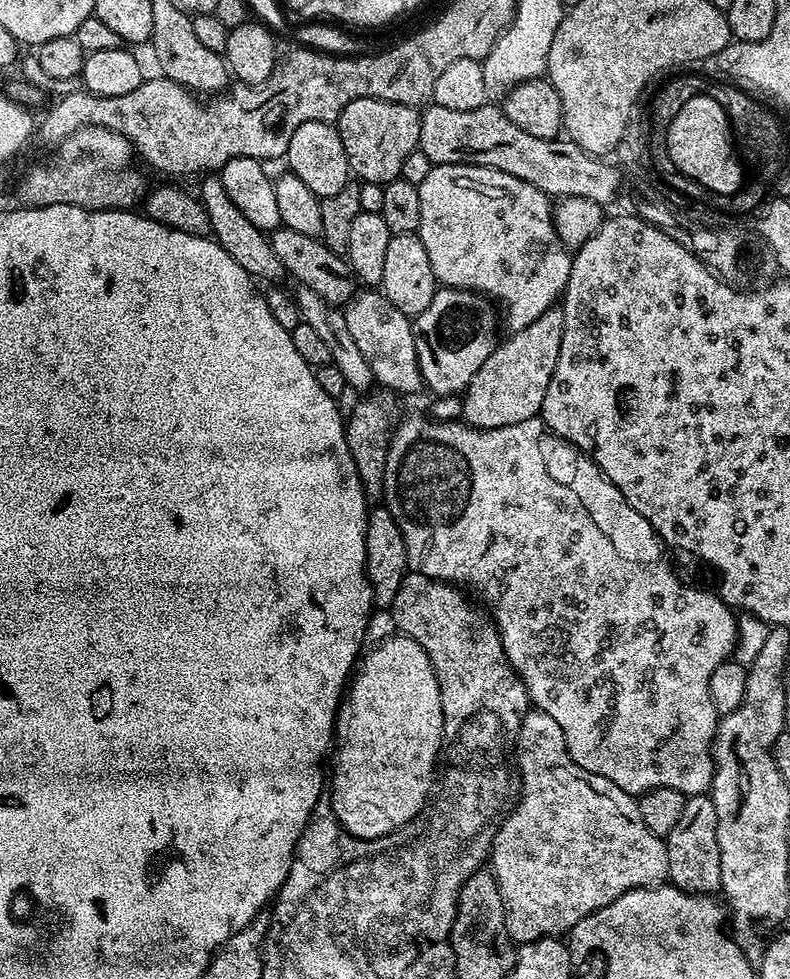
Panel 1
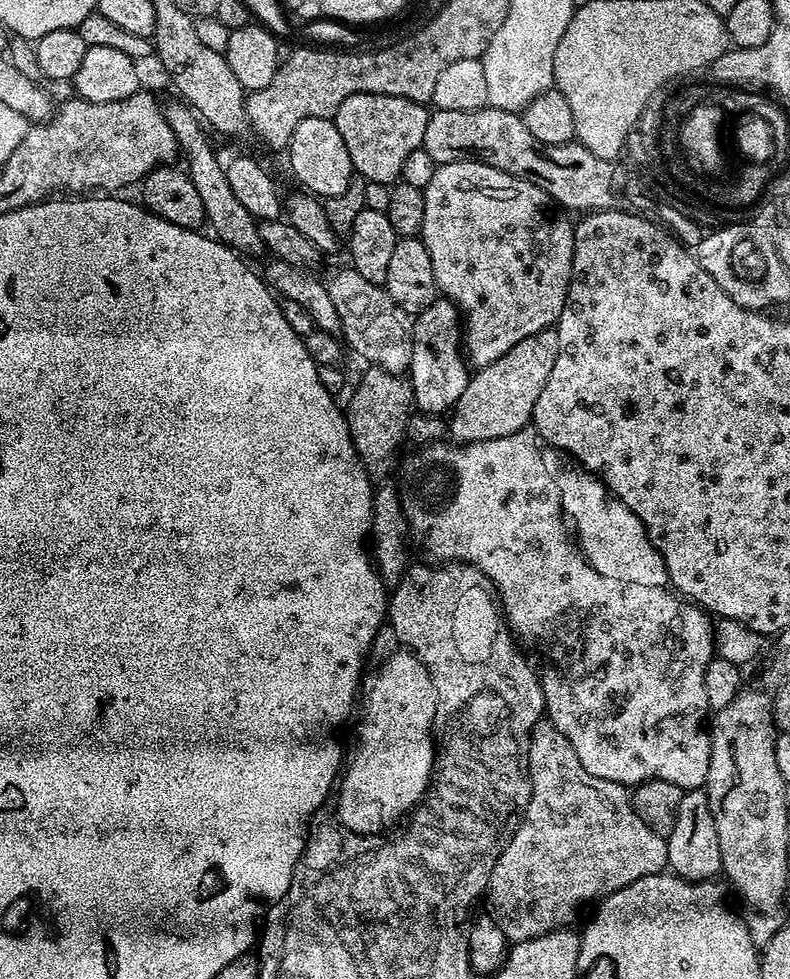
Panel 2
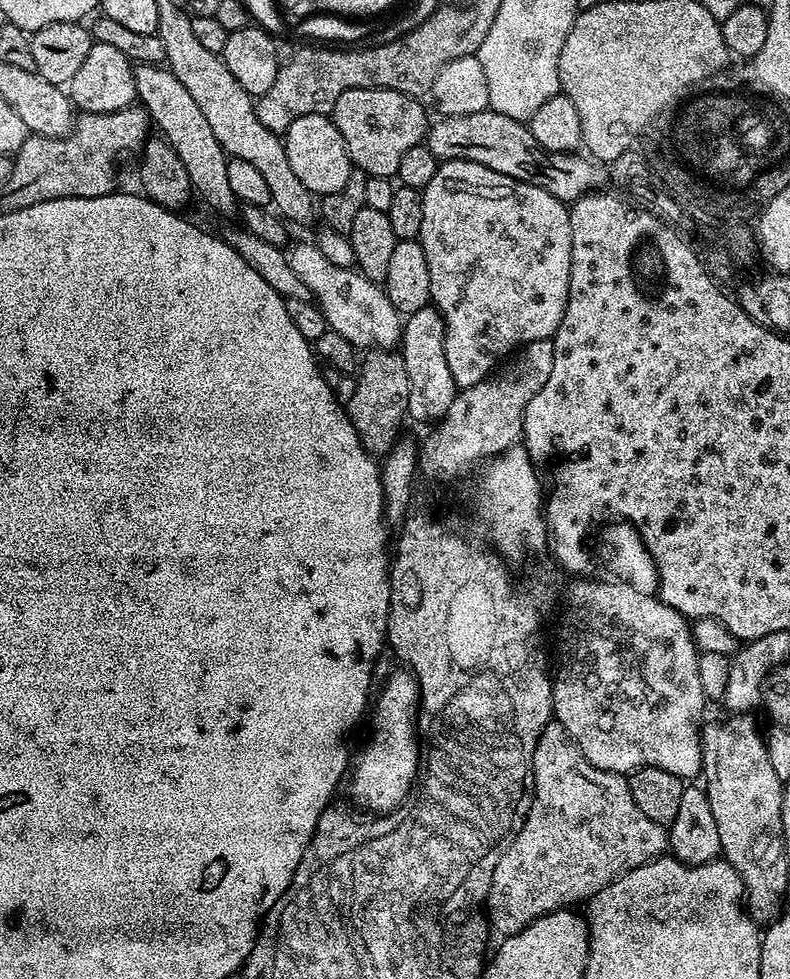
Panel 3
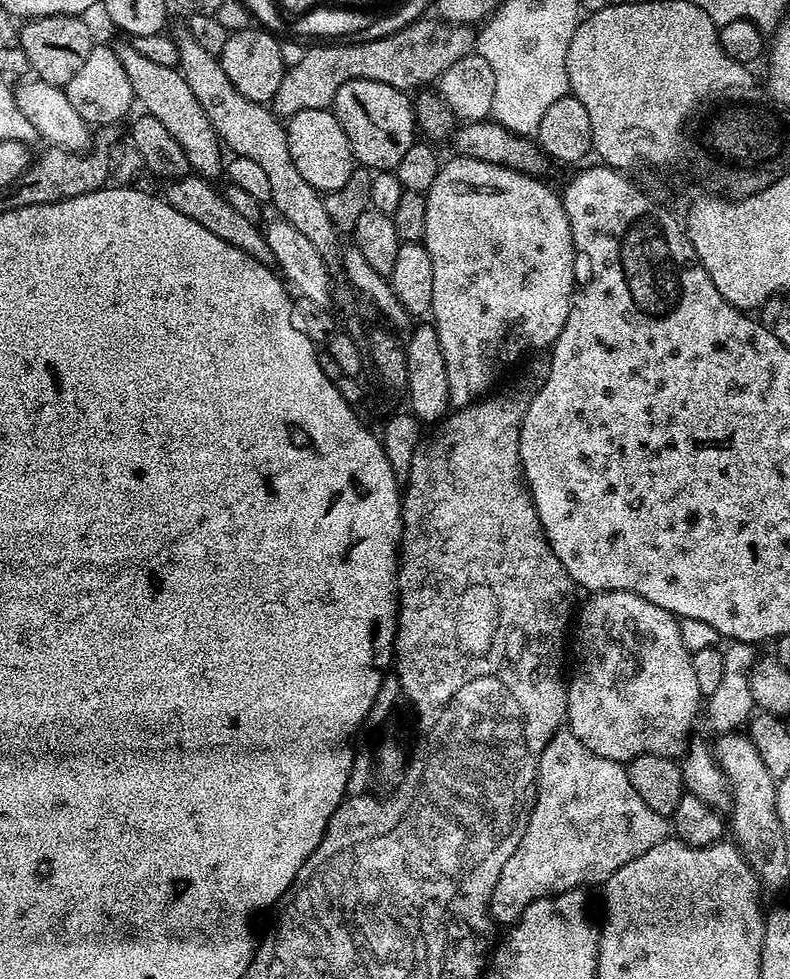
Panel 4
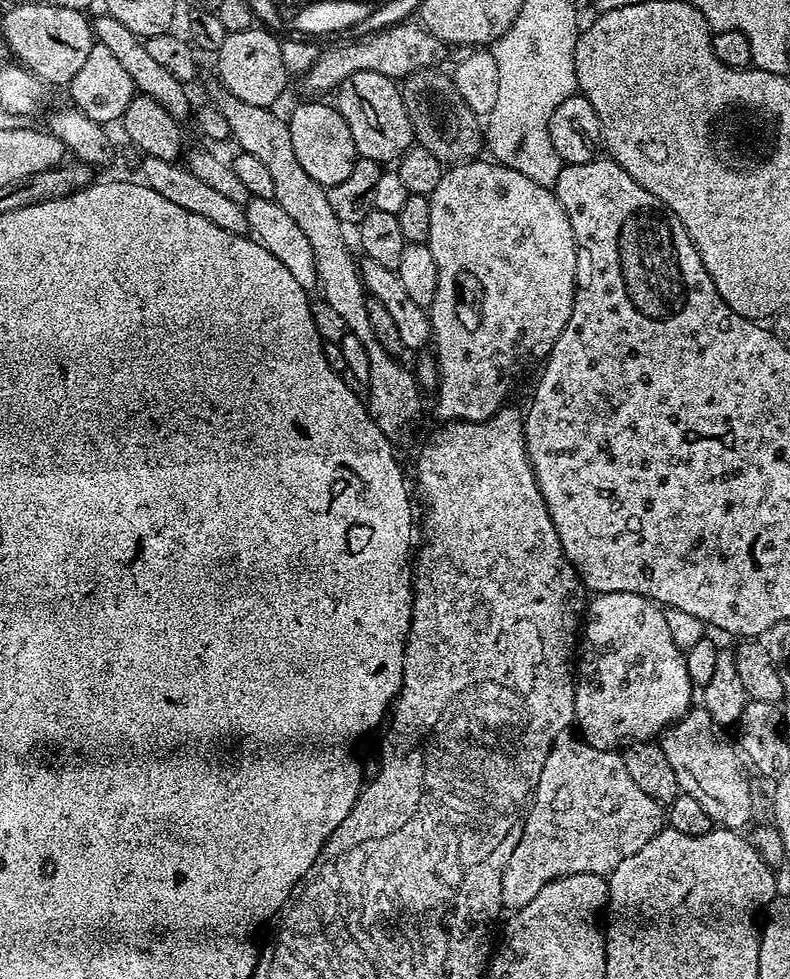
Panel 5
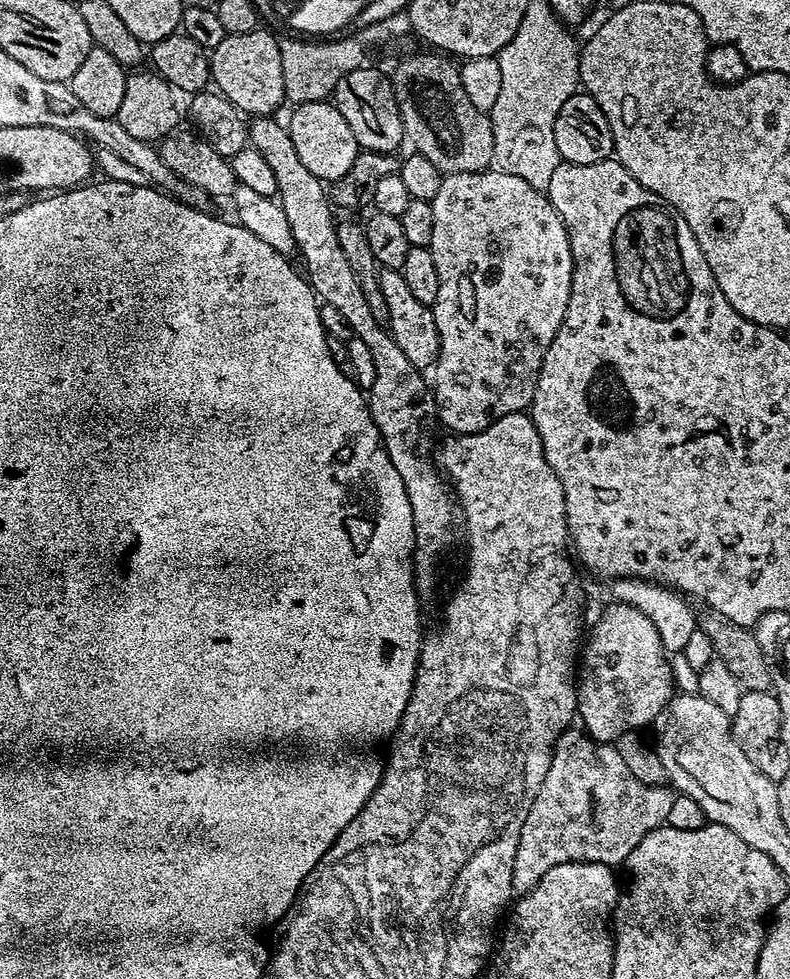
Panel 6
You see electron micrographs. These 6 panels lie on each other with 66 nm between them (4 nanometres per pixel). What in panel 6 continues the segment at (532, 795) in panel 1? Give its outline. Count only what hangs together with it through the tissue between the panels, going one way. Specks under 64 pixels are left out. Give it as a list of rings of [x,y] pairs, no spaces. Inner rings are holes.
[[[580,730],[562,733],[552,749],[550,770],[546,770],[546,778],[526,814],[526,822],[522,822],[522,838],[518,838],[518,854],[514,854],[512,867],[513,893],[523,894],[535,888],[546,870],[554,870],[554,866],[566,862],[623,865],[630,850],[634,850],[646,834],[667,825],[673,795],[671,787],[644,785],[634,778],[612,744],[602,744]]]

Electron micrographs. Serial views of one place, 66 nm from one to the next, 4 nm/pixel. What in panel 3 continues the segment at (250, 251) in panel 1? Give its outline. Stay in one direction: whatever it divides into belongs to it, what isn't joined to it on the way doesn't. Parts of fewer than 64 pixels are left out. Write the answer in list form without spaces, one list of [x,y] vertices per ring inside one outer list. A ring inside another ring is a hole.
[[[138,64],[134,67],[134,82],[139,103],[147,108],[148,116],[161,137],[174,146],[174,154],[182,158],[182,166],[186,166],[186,174],[190,174],[192,191],[201,196],[220,216],[228,216],[237,211],[238,201],[234,190],[230,190],[230,181],[226,166],[230,159],[222,150],[218,138],[214,138],[210,130],[210,122],[206,122],[202,109],[194,103],[194,98],[174,78],[167,66],[159,64]]]

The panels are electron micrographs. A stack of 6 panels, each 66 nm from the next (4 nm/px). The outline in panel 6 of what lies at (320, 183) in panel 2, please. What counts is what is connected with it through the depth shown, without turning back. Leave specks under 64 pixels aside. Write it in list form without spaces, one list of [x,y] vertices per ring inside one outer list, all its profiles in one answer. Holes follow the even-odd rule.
[[[311,100],[295,105],[291,110],[292,117],[286,120],[286,127],[290,134],[290,142],[294,142],[294,150],[298,150],[298,158],[302,158],[306,170],[310,170],[310,174],[325,182],[340,180],[342,174],[350,170],[354,158],[362,150],[346,118],[342,118],[335,103],[328,100]]]

